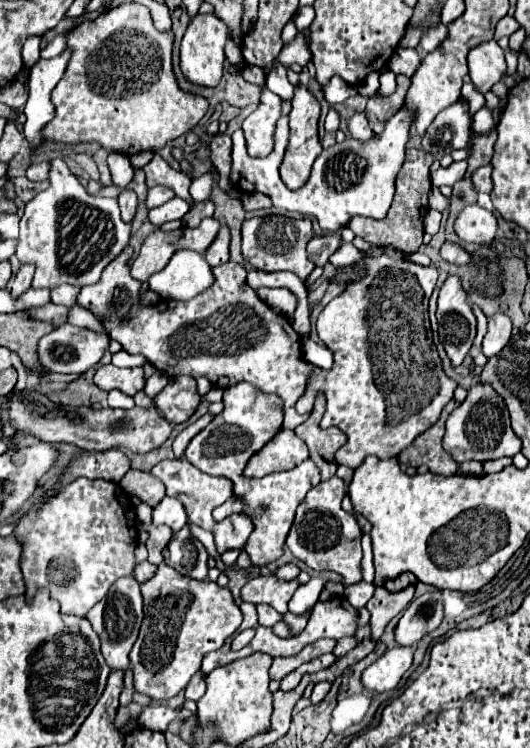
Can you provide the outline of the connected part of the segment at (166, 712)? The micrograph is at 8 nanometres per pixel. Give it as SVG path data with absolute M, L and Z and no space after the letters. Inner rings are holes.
M148 705L137 719L138 726L149 730L166 732L167 726L176 719L184 719L192 712L182 708L172 710L164 705Z

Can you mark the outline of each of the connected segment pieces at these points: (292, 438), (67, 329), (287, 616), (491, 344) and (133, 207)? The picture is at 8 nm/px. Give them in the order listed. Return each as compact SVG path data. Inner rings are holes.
M278 430L276 436L258 450L246 464L246 476L262 478L270 472L292 470L308 458L308 446L296 438L294 430Z
M64 324L54 328L50 334L42 336L38 342L38 360L40 366L48 372L60 374L84 374L88 368L98 364L102 354L108 350L110 334L108 332L92 332L86 328L78 328L72 324Z
M286 612L283 615L283 621L285 621L285 623L289 626L291 633L293 635L297 635L306 626L309 617L310 617L310 612L307 612L302 616L296 616L295 614Z
M494 314L488 322L488 332L484 336L484 342L482 342L482 352L492 358L494 354L498 354L510 340L510 334L512 334L512 322L506 314Z
M122 190L118 196L120 202L120 212L122 212L122 220L124 222L132 222L138 210L138 196L132 190Z

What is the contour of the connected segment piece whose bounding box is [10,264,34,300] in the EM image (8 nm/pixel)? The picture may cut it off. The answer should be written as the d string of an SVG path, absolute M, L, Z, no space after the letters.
M26 264L18 270L18 274L14 276L14 282L12 282L12 290L10 290L14 300L18 300L18 296L22 296L30 288L32 276L34 276L34 266L32 264Z

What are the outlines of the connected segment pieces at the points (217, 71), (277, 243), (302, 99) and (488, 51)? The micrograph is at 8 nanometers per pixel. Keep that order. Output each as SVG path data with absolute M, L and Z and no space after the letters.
M198 14L190 20L182 46L180 46L180 68L188 80L200 86L216 86L224 72L224 44L226 44L226 24L214 14Z
M266 216L266 218L250 218L242 226L242 254L244 260L264 272L276 272L276 270L290 270L300 280L304 280L312 268L314 262L306 256L306 244L312 238L312 224L310 220L292 220L286 216Z
M302 84L302 86L295 87L291 105L292 112L288 114L288 118L290 118L290 144L288 144L288 148L286 148L286 156L284 156L284 162L282 162L282 166L280 166L280 176L282 176L282 182L284 182L290 190L298 190L298 188L302 188L302 184L308 180L310 168L312 168L314 160L320 156L320 152L322 152L322 142L320 142L320 138L318 138L320 104L318 104L318 100L310 94L310 90Z
M496 40L484 42L470 50L468 68L470 68L470 78L474 88L480 94L486 94L492 88L492 84L496 84L502 78L506 70L504 50L498 46Z

